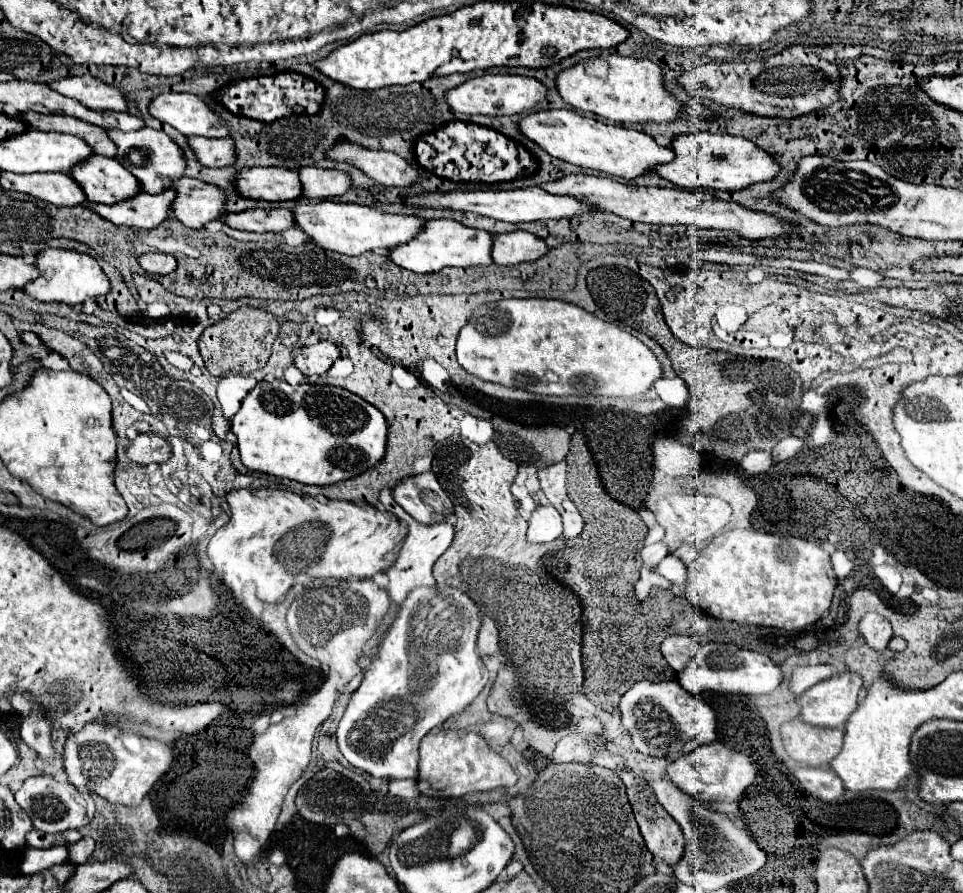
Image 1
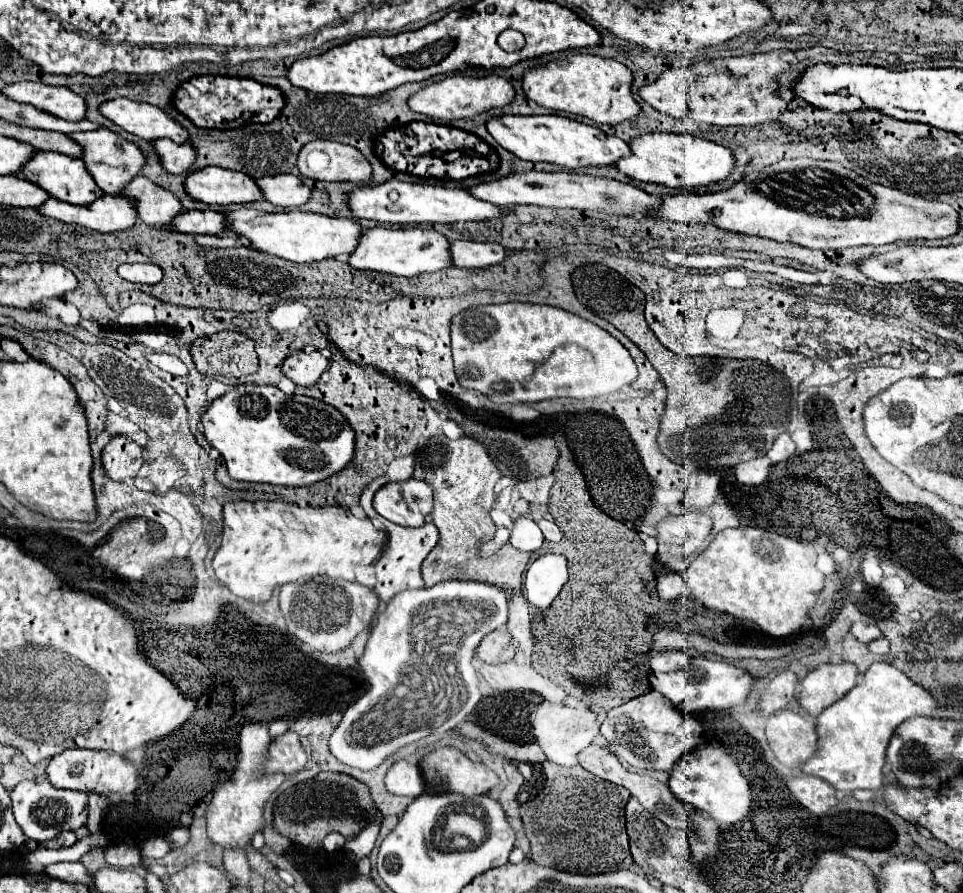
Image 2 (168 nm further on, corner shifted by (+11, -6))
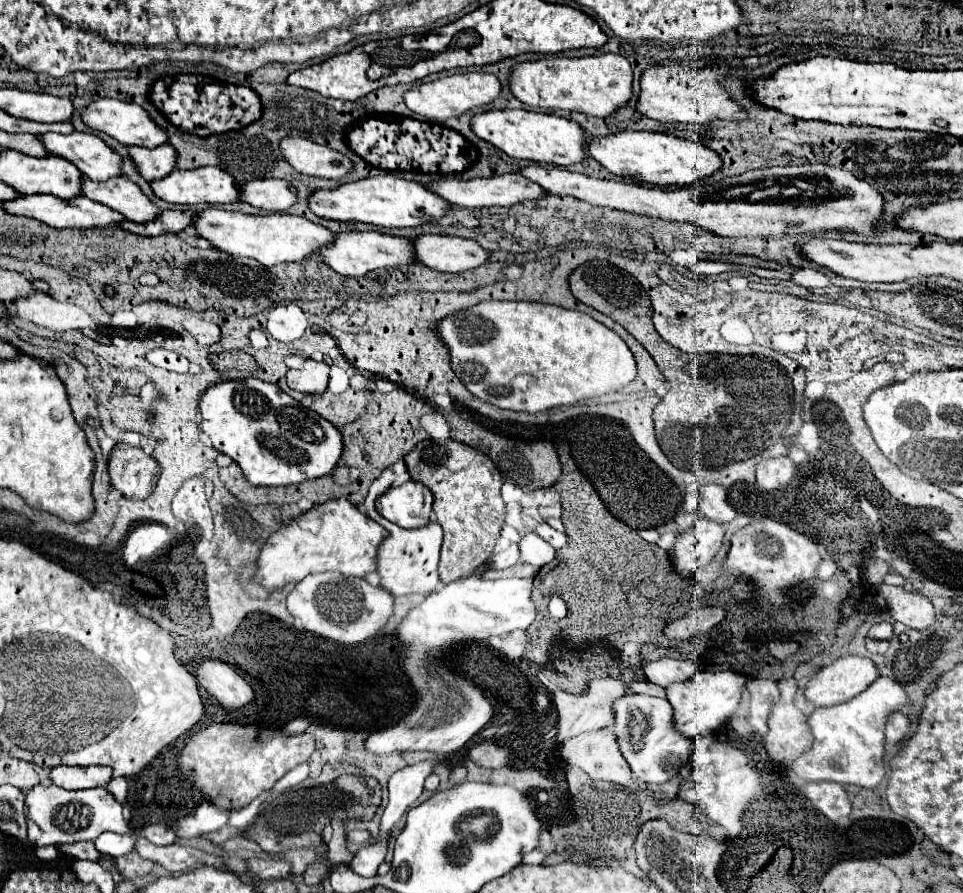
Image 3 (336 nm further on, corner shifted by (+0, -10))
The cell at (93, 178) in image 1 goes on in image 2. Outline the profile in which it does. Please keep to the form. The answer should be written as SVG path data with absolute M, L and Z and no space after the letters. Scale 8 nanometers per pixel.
M34 152L34 158L30 158L20 170L18 176L24 180L40 186L44 192L48 192L52 198L68 202L68 204L92 204L96 198L104 196L104 192L96 186L94 178L88 174L84 168L84 162L78 158L66 158L66 154L56 154L56 152Z

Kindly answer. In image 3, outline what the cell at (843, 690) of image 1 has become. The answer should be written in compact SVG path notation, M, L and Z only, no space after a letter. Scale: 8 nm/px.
M843 656L823 666L805 686L805 696L817 708L843 704L861 694L877 678L877 668L869 658Z

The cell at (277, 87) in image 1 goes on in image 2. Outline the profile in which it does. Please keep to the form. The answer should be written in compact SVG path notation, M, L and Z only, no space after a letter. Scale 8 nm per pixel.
M194 76L176 88L172 106L198 128L238 128L244 124L266 124L278 118L284 108L284 96L278 88L262 86L252 78Z

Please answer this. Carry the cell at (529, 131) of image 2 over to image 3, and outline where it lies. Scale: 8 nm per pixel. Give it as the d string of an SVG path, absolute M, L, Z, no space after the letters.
M489 110L471 120L473 132L503 150L505 154L521 160L531 160L539 164L555 164L555 166L571 166L581 164L589 158L589 144L591 136L573 120L543 114L543 112L529 112L529 110Z

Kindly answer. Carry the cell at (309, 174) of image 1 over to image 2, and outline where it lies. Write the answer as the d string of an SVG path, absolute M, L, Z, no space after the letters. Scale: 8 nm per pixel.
M292 174L258 178L256 186L264 194L264 200L282 208L298 208L310 198L310 190Z

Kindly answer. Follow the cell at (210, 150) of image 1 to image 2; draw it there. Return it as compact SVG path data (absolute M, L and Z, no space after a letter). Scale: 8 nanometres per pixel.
M154 140L154 150L156 150L156 156L160 158L160 164L164 170L168 170L170 174L180 174L180 172L186 172L194 158L196 158L196 152L192 146L186 144L176 144L172 140Z

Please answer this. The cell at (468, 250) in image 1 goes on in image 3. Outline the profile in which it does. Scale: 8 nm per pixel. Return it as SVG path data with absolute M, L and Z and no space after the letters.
M341 232L337 234L335 244L325 246L315 254L321 254L325 262L343 276L365 276L367 272L373 272L379 268L399 268L399 266L411 266L417 262L415 246L409 238L389 236L381 232Z

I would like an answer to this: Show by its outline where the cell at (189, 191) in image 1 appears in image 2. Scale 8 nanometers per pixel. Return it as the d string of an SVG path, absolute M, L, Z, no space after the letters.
M144 176L132 178L132 182L128 182L128 190L124 190L122 196L136 200L138 218L148 226L166 226L184 210L172 192L156 186Z

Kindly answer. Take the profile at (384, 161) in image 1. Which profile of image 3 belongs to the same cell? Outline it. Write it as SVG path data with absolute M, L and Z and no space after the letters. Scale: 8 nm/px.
M285 138L283 158L297 172L317 178L341 180L345 174L351 174L355 170L355 162L351 162L351 158L345 154L305 138Z

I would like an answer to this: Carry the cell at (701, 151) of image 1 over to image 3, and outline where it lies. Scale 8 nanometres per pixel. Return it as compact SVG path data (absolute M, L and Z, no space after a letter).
M619 132L613 136L595 138L589 154L605 166L609 172L633 178L635 182L647 182L657 186L685 186L693 184L701 178L707 178L723 168L723 160L711 148L687 140L677 138L673 134L659 134L659 132Z

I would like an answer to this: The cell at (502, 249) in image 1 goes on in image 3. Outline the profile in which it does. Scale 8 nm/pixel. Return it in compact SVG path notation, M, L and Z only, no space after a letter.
M425 234L413 242L419 250L419 262L441 272L473 270L483 266L491 256L479 242L455 236Z

